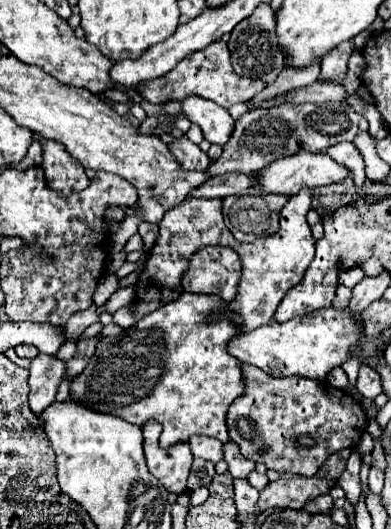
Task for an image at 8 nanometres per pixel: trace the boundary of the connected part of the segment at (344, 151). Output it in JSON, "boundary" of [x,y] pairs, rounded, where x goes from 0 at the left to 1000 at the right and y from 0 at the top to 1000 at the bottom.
{"boundary":[[[870,268],[859,276],[849,276],[839,284],[839,295],[875,310],[880,318],[890,318],[900,325],[900,336],[910,344],[910,352],[926,352],[936,340],[936,314],[931,314],[931,299],[921,291],[921,284],[900,272],[900,268]]]}

